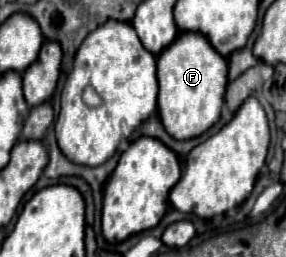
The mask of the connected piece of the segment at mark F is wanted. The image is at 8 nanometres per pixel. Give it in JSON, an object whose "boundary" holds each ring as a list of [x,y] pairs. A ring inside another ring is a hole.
{"boundary":[[[180,33],[178,39],[156,57],[158,61],[158,115],[174,139],[192,139],[208,131],[218,119],[224,105],[228,83],[228,63],[216,53],[200,33]]]}

